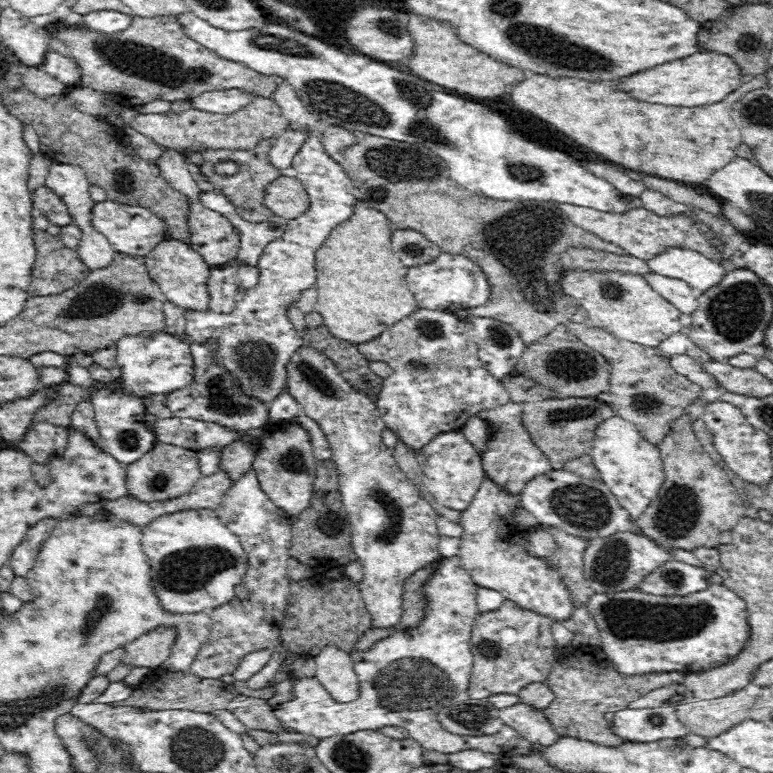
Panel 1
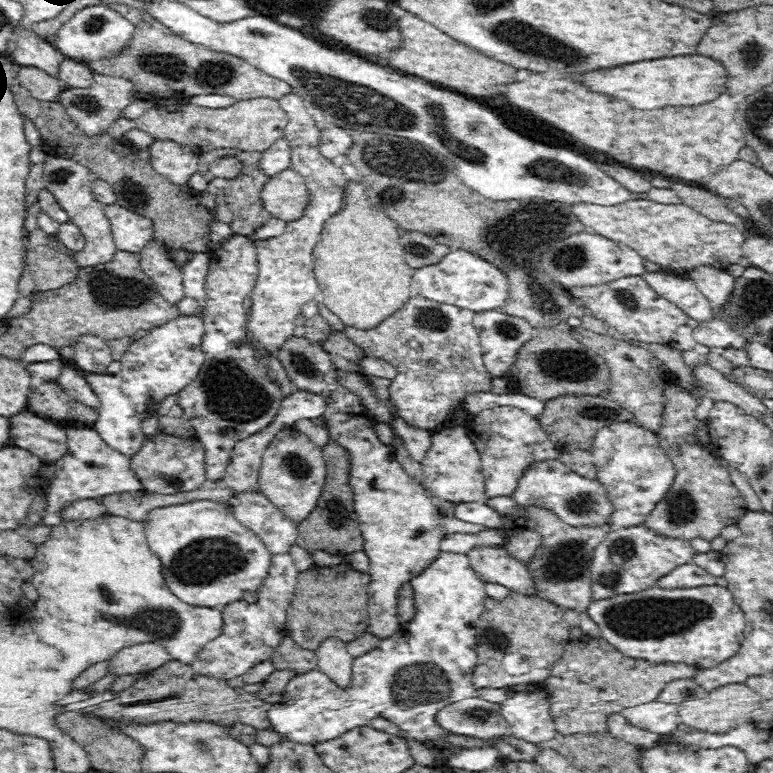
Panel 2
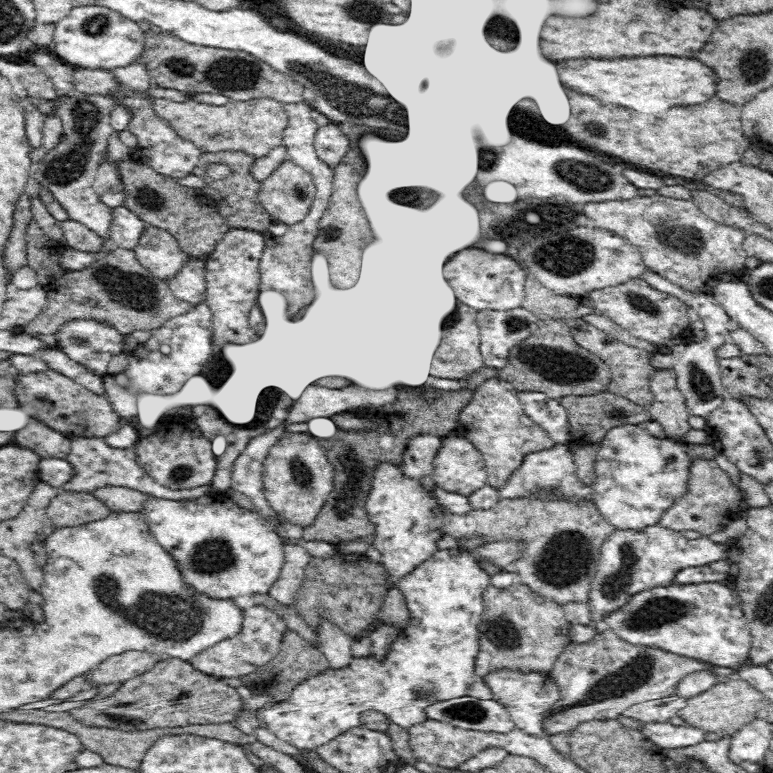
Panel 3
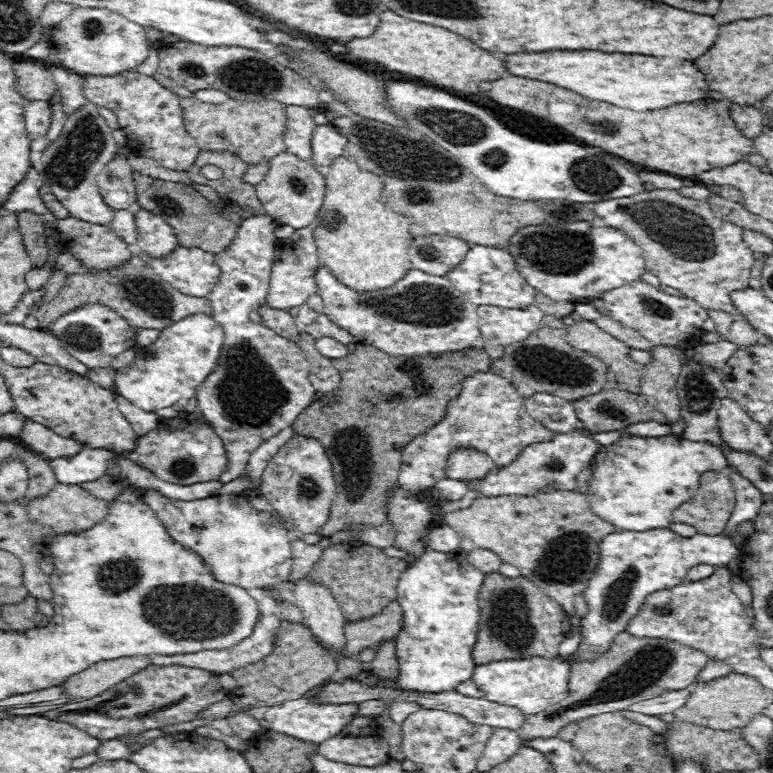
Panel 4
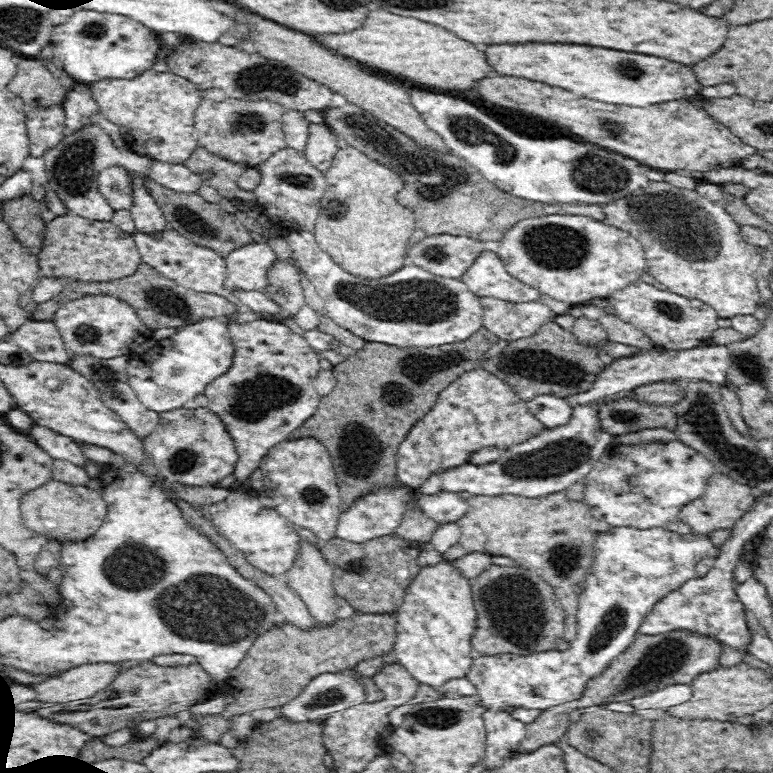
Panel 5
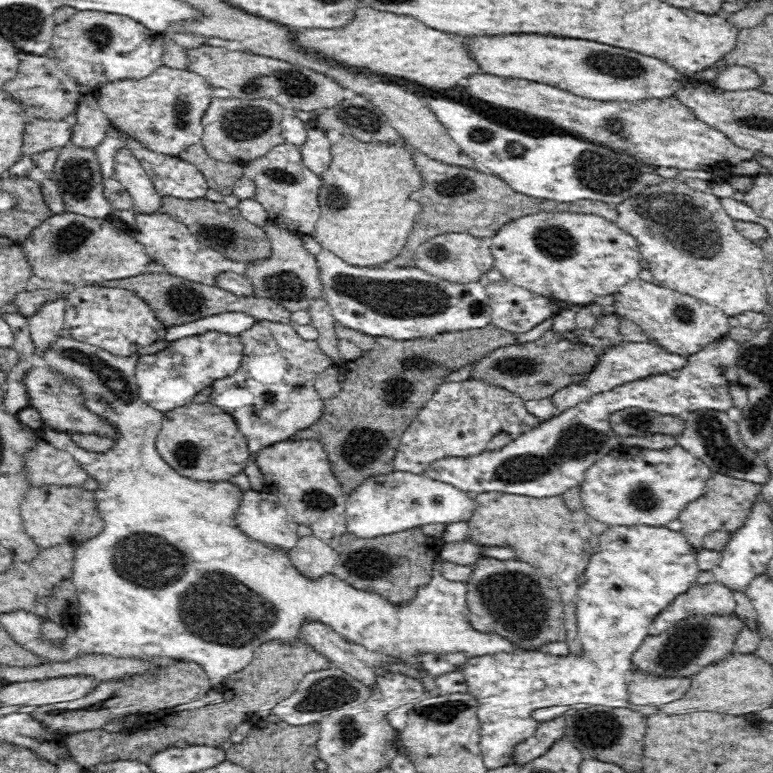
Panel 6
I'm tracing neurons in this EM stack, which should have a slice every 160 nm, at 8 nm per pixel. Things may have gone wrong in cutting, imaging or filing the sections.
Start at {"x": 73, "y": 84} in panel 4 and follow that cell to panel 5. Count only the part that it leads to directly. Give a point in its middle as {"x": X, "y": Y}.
{"x": 81, "y": 108}

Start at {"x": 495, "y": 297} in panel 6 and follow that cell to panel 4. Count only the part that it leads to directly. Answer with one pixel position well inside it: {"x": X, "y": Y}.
{"x": 499, "y": 326}

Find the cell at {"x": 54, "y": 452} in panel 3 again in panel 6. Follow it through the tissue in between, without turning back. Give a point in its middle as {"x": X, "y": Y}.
{"x": 168, "y": 577}

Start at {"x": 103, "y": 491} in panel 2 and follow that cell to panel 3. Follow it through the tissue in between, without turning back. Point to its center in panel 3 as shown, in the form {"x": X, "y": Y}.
{"x": 99, "y": 465}

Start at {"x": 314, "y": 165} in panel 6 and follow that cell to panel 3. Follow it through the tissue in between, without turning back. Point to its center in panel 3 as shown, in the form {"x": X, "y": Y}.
{"x": 332, "y": 146}

